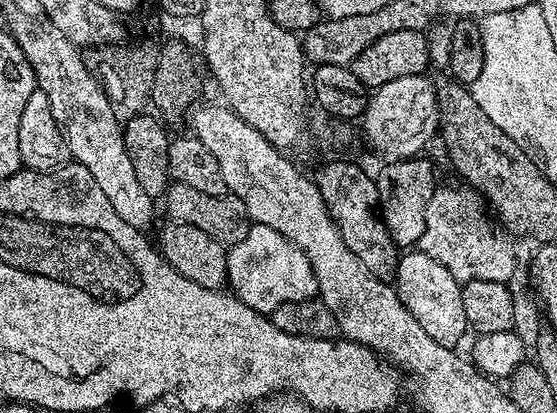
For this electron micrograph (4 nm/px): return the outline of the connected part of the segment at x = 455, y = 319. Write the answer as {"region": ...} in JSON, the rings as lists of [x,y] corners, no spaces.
{"region":[[[407,249],[399,256],[399,264],[395,267],[393,286],[399,295],[401,305],[413,313],[417,325],[437,341],[437,345],[445,345],[452,349],[458,348],[463,334],[468,334],[469,328],[465,317],[465,301],[460,283],[449,273],[441,261],[433,261],[429,253],[418,249]]]}

